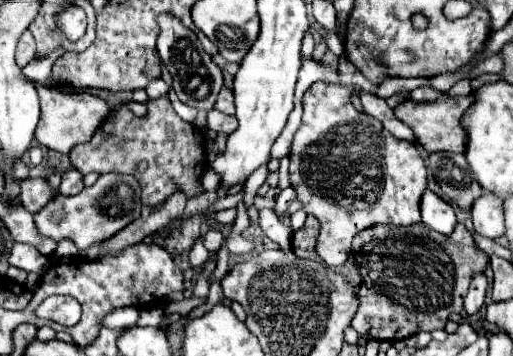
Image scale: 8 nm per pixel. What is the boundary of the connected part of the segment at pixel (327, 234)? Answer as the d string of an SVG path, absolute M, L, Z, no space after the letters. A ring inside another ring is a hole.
M317 81L303 95L303 119L293 137L289 181L303 203L303 211L313 215L321 223L317 239L317 253L329 267L337 267L347 261L351 251L351 239L373 225L397 225L407 227L421 221L421 195L427 189L427 169L419 157L417 147L397 141L375 117L357 111L351 105L351 93L339 89L335 83Z

